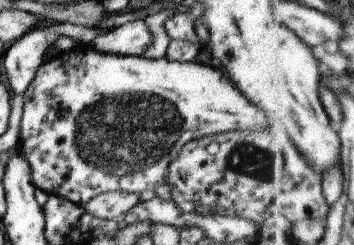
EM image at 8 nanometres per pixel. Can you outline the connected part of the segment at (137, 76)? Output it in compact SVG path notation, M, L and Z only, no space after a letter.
M78 45L74 50L64 54L57 54L44 60L36 70L34 77L27 88L23 91L23 112L20 120L19 141L16 144L18 153L28 162L31 171L31 182L35 188L40 189L47 195L55 195L83 206L94 196L106 192L120 192L140 195L145 191L155 191L164 181L167 167L175 158L180 148L193 139L207 135L232 131L232 130L258 130L268 128L270 130L285 130L282 122L275 126L272 121L264 120L262 112L256 112L256 108L235 88L228 76L222 70L212 69L202 64L180 63L167 60L164 56L157 59L146 59L142 56L120 56L104 54L100 50L94 50L90 46Z

